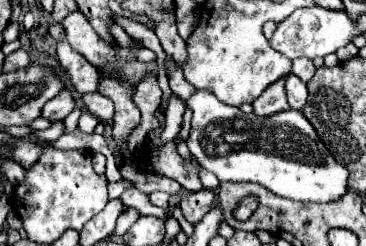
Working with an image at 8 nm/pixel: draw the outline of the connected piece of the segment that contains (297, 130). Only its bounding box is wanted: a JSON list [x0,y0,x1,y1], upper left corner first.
[188,89,348,203]

